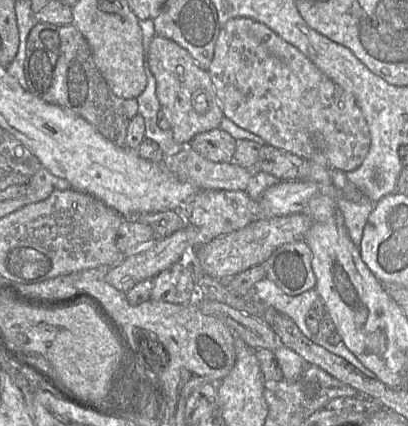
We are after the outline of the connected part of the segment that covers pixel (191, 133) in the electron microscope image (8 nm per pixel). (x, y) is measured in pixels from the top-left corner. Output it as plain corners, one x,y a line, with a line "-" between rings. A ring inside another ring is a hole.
155,35
149,45
148,62
156,80
156,96
173,132
174,140
187,146
192,138
220,127
225,117
207,70
202,69
184,48

